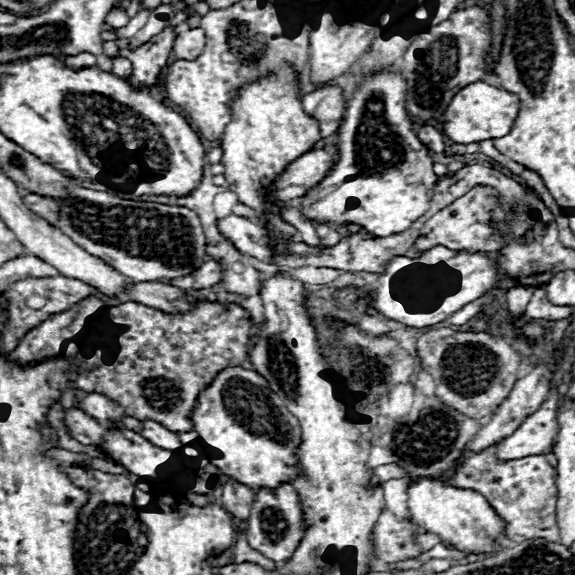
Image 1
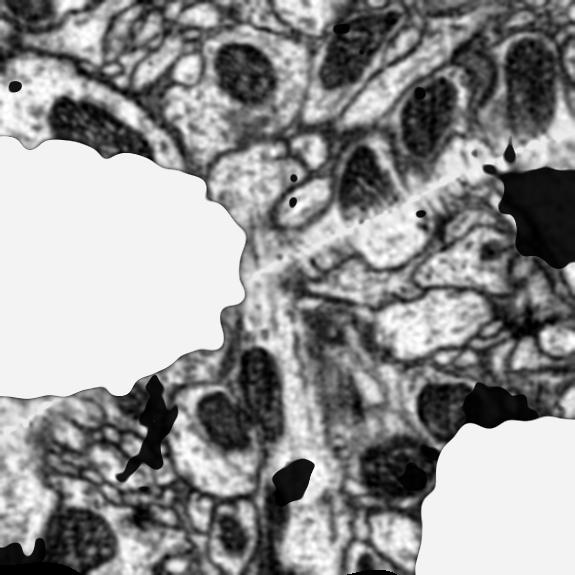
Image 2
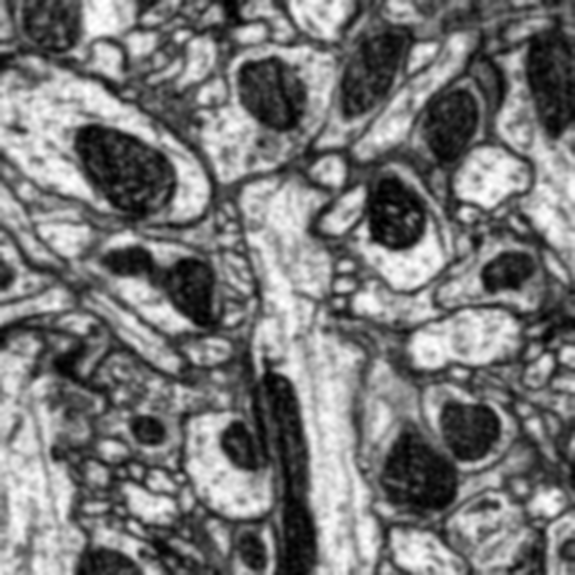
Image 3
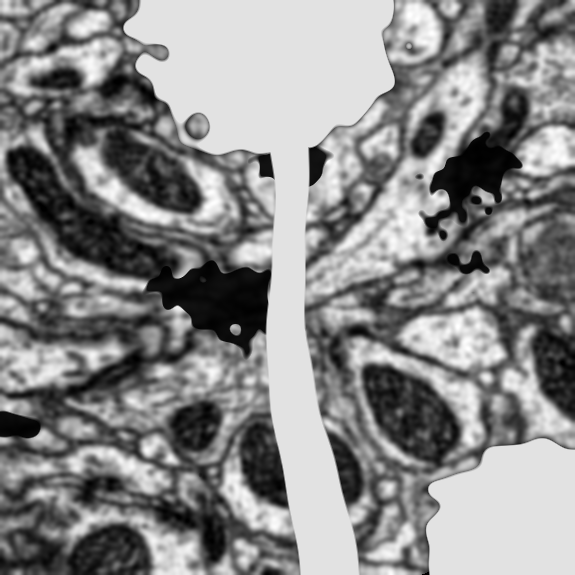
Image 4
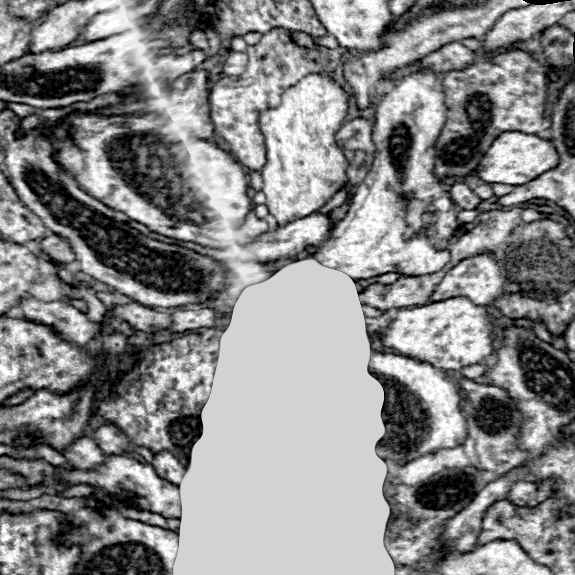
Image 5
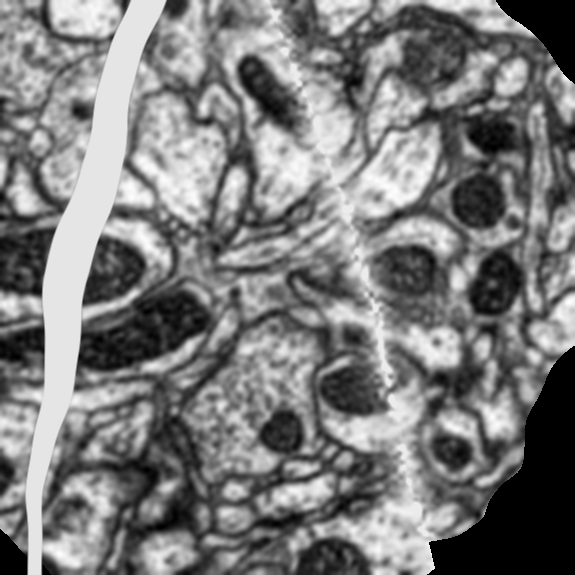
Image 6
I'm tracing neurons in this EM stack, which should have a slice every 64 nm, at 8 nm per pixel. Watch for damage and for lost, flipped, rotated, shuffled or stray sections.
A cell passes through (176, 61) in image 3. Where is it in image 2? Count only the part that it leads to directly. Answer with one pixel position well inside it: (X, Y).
(129, 60)

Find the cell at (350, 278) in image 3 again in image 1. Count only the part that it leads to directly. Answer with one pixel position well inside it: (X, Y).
(329, 236)

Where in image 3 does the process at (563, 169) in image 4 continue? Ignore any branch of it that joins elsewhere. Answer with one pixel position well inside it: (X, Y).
(490, 174)

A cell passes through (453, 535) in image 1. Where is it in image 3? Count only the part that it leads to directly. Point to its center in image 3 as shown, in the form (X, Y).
(424, 553)

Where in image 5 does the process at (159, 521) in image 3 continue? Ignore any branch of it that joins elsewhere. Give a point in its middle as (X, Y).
(142, 485)

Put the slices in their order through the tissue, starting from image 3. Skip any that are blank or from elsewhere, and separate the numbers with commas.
3, 2, 1, 6, 5, 4

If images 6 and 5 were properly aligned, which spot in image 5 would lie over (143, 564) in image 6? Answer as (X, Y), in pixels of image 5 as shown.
(2, 437)

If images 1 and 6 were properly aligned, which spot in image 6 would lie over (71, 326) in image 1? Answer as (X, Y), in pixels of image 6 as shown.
(168, 444)

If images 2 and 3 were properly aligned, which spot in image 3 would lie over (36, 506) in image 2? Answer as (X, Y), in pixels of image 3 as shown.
(60, 539)

